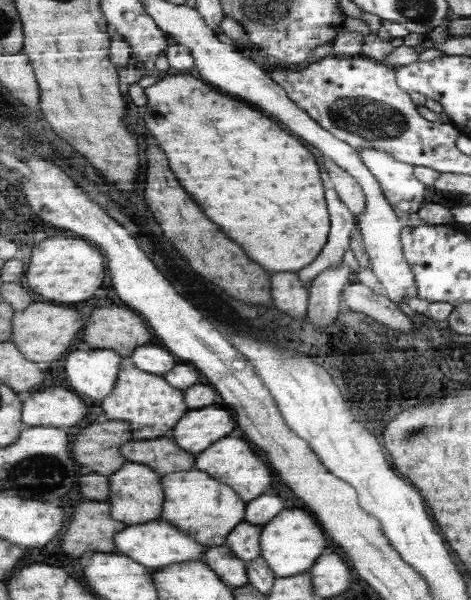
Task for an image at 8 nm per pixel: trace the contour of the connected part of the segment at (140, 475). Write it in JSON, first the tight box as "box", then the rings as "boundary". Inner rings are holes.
{"box":[108,463,166,525],"boundary":[[[126,463],[126,467],[122,467],[117,473],[118,475],[108,477],[110,503],[114,503],[114,515],[118,515],[114,518],[130,525],[161,519],[166,491],[158,472],[140,463]]]}

